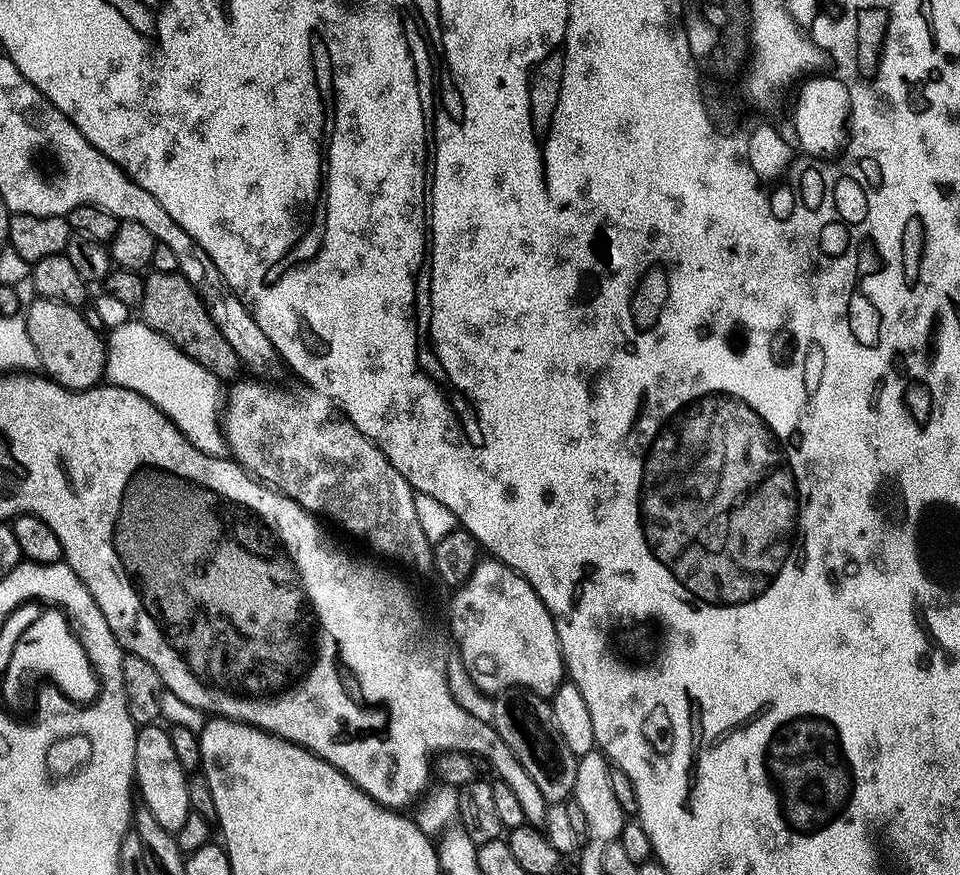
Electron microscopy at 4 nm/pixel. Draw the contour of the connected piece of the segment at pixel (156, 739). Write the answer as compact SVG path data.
M159 723L145 724L135 733L132 745L132 770L134 788L139 799L154 814L167 832L175 834L182 830L190 811L188 802L188 777L182 762L174 755L174 745L170 742L168 728Z

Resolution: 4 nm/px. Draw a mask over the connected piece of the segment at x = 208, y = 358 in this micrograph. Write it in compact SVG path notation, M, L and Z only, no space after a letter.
M176 270L151 272L144 276L144 297L138 309L144 323L165 336L175 348L182 350L182 354L194 358L198 366L213 372L221 381L231 381L237 375L235 372L241 371L240 359L238 354L234 354L230 342L226 342L226 338L222 336L222 330L208 313L208 307L196 293L194 286L190 286L190 282L186 282L186 278Z

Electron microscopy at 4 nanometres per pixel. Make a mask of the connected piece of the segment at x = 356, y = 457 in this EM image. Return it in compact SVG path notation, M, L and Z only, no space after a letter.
M239 380L231 385L232 393L229 396L227 393L226 411L222 416L224 442L231 459L269 488L275 488L277 492L298 502L298 506L307 512L325 521L333 520L350 535L365 540L378 555L397 560L408 568L417 568L420 572L433 571L434 544L426 538L418 522L416 493L406 478L402 478L402 474L390 466L386 454L378 450L373 440L366 438L366 434L344 419L332 400L321 392L304 386L297 396L291 396L286 389L275 388L264 380Z

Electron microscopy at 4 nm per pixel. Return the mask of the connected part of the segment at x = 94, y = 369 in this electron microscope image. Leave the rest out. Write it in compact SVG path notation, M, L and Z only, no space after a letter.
M36 298L33 301L29 308L27 305L26 319L30 330L30 342L34 342L34 348L38 352L40 368L69 392L85 392L88 388L96 387L105 379L104 363L108 357L101 333L92 329L90 322L86 322L84 313L79 307L43 298Z

